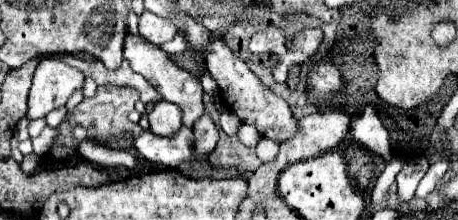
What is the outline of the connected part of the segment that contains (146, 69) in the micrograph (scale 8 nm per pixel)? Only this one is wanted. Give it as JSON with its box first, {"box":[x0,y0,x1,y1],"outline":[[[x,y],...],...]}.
{"box":[124,33,204,127],"outline":[[[130,33],[126,35],[126,43],[124,43],[124,57],[130,61],[130,67],[144,75],[150,83],[154,83],[154,87],[158,89],[158,93],[170,101],[170,103],[176,103],[180,109],[182,109],[182,121],[184,125],[192,127],[194,121],[198,121],[202,115],[204,115],[204,103],[202,103],[202,95],[204,95],[204,89],[202,89],[202,83],[196,75],[180,69],[178,65],[174,65],[174,61],[156,45],[148,45],[146,41],[138,41],[136,37],[132,37]]]}

